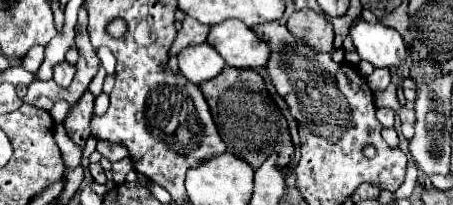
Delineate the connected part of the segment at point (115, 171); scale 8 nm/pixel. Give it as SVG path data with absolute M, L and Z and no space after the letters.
M124 158L124 160L120 160L120 162L114 162L114 166L112 166L112 178L114 178L114 182L116 182L116 184L122 184L124 178L126 178L126 174L128 174L130 170L134 170L130 158Z

